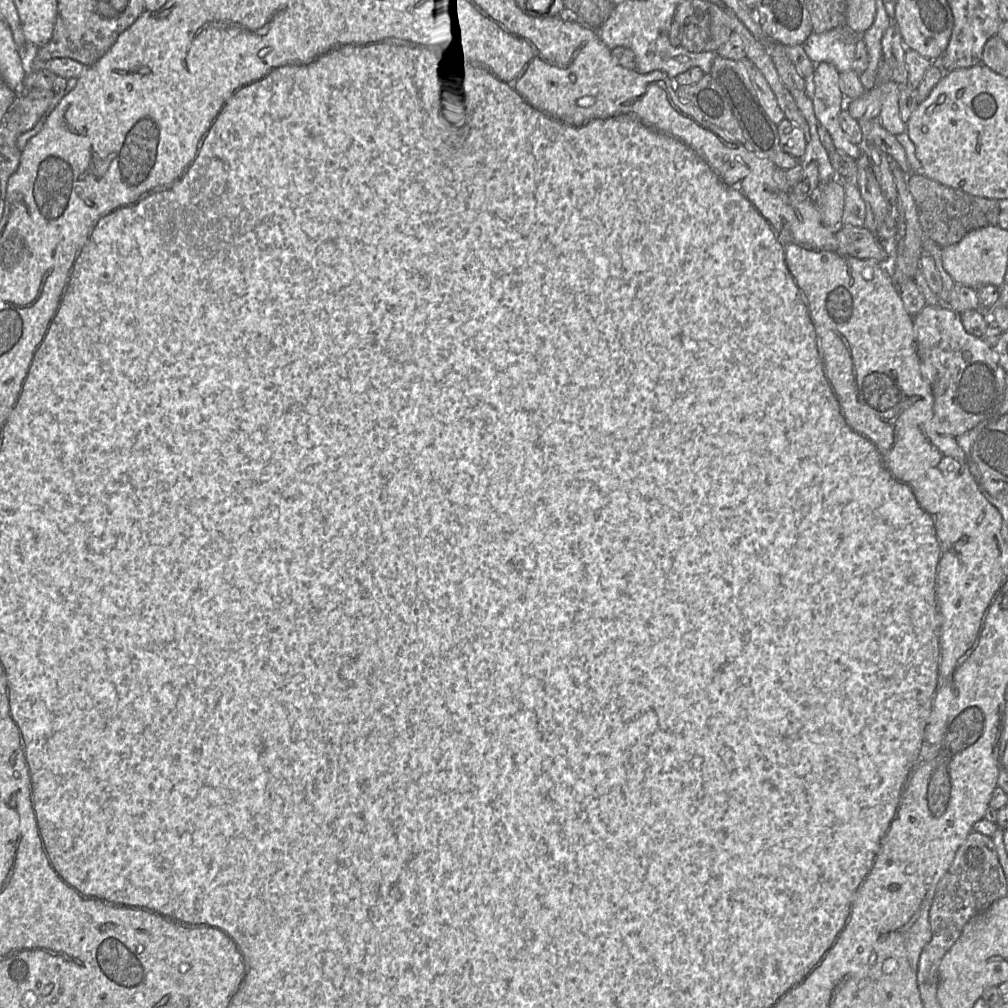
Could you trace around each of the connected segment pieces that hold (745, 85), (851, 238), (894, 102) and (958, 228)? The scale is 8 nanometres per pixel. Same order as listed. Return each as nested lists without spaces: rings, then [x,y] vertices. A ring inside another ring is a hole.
[[[717,55],[712,63],[710,76],[721,88],[747,140],[748,150],[770,160],[779,169],[789,169],[800,163],[800,159],[786,153],[780,146],[777,125],[768,117],[760,105],[746,68],[740,60]]]
[[[844,225],[835,236],[840,247],[847,254],[859,259],[888,263],[888,253],[882,241],[864,226]]]
[[[894,81],[881,83],[882,107],[878,117],[882,127],[896,136],[906,131],[906,124],[900,118],[899,86]]]
[[[910,173],[907,177],[907,185],[915,200],[919,222],[925,236],[942,248],[958,243],[973,230],[998,225],[1001,208],[996,199],[968,194],[932,180],[922,173]]]

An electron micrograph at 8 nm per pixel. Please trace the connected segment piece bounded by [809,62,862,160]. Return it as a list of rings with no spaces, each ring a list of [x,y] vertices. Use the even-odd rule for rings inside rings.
[[[829,63],[816,64],[809,80],[810,98],[817,121],[829,132],[835,149],[857,160],[862,154],[862,147],[849,140],[838,120],[839,113],[845,109],[847,102],[840,89],[839,75]]]

